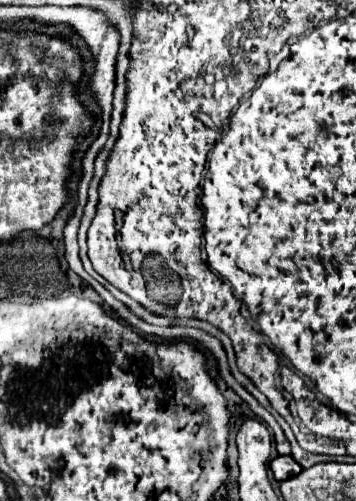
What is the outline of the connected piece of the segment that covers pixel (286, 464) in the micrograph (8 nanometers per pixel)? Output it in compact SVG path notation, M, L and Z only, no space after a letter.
M277 456L269 466L273 470L275 480L279 480L279 482L285 480L285 478L291 478L291 476L295 476L303 470L291 456Z

